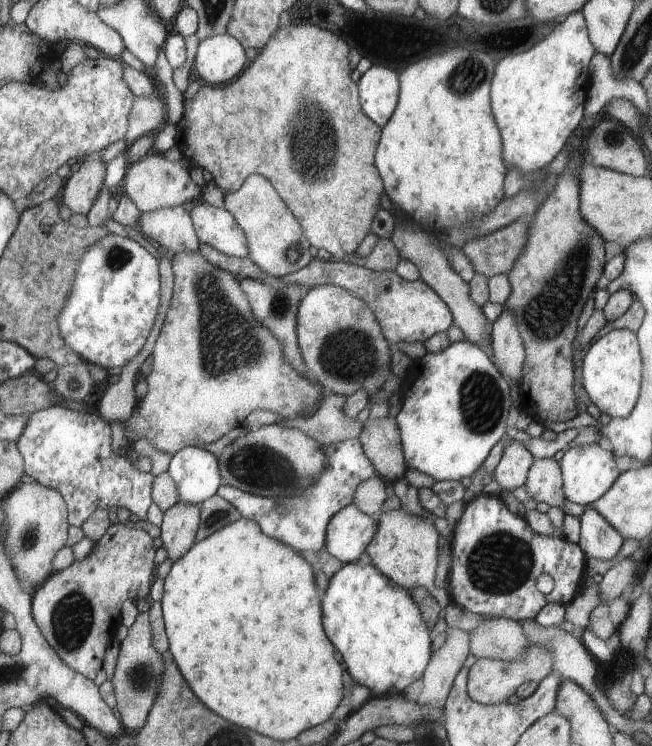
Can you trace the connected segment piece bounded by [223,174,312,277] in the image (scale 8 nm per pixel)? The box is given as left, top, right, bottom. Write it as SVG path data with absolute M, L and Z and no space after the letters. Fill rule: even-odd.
M250 175L237 191L225 193L223 207L233 213L244 229L249 241L248 257L261 271L283 277L311 263L310 244L300 221L264 176Z

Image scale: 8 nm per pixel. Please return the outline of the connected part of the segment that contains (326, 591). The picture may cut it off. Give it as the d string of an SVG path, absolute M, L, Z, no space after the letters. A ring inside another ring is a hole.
M345 563L332 578L322 581L322 592L326 632L330 632L330 640L344 656L347 671L359 685L368 687L376 696L386 696L394 689L402 694L406 686L424 676L425 668L433 658L431 628L421 615L421 609L417 608L417 603L412 602L411 594L402 585L390 580L372 563L367 566Z

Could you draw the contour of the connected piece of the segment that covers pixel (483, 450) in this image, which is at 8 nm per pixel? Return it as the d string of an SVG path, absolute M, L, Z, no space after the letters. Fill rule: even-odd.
M458 341L450 343L446 350L426 353L425 356L419 358L417 361L419 374L418 378L404 390L404 405L400 412L395 416L395 421L399 426L401 434L401 443L403 448L403 455L405 456L406 468L416 468L424 474L429 474L434 480L462 480L462 478L469 476L474 478L474 474L478 472L482 463L488 458L490 451L498 444L498 440L502 440L506 428L508 428L508 412L512 407L512 398L510 398L510 384L506 382L506 378L498 372L498 367L492 364L492 360L488 358L488 354L482 350L477 344L470 341Z

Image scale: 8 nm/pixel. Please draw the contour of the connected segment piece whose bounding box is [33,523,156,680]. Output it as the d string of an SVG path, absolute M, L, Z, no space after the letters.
M122 523L111 524L107 533L96 542L92 554L52 575L45 585L34 592L34 618L38 621L50 644L58 651L58 654L76 672L83 674L87 679L94 680L96 674L102 668L104 652L112 640L112 634L116 632L120 620L120 608L124 600L143 600L149 596L142 596L144 588L146 594L152 584L154 574L154 558L150 556L156 552L154 540L148 535L148 531L142 528L129 528Z

